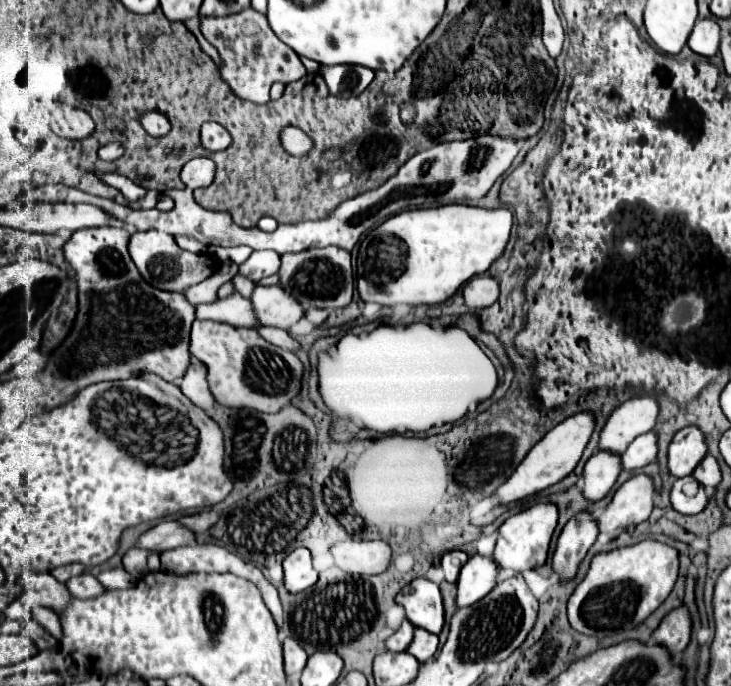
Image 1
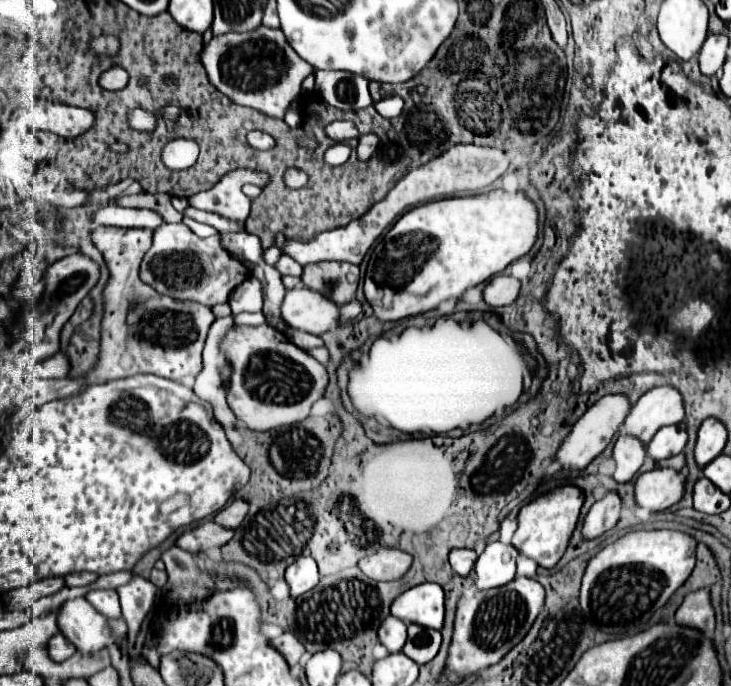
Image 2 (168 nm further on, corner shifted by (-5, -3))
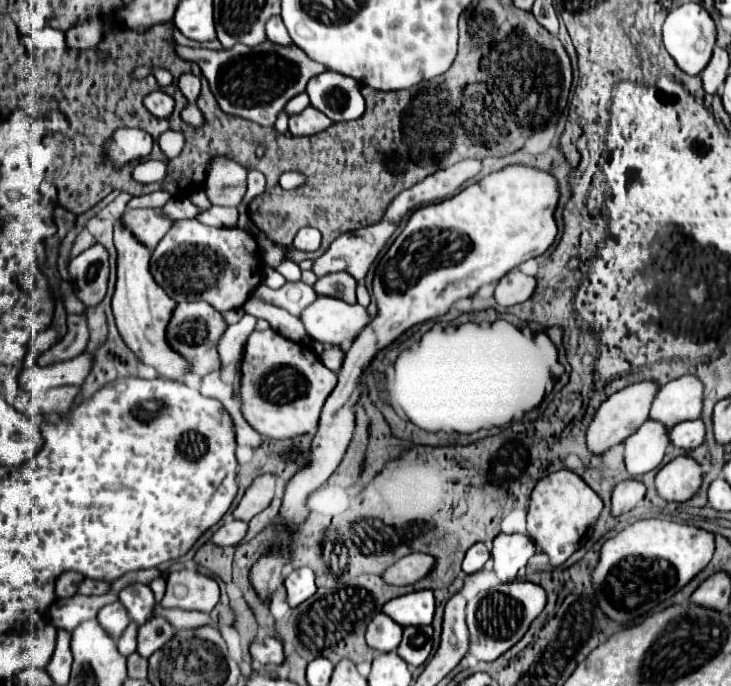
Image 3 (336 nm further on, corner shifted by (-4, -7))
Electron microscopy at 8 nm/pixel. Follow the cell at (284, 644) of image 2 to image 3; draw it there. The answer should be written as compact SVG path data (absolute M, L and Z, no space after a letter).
M265 637L261 643L251 643L249 653L251 653L253 661L259 661L259 663L277 663L279 665L285 659L283 645L275 637Z

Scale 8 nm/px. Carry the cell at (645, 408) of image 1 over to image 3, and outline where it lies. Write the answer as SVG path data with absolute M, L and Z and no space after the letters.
M683 375L683 377L675 379L675 381L669 381L667 385L661 387L661 391L655 397L653 407L651 407L651 419L663 421L665 425L673 427L681 421L699 419L701 411L703 411L703 383L695 375Z

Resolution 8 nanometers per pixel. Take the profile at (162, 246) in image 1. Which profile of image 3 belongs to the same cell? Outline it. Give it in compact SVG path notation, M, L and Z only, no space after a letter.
M183 219L175 221L173 229L169 229L169 233L155 247L151 255L151 273L175 301L207 301L223 313L243 307L249 293L261 285L263 259L251 231L239 227L209 227L197 219Z

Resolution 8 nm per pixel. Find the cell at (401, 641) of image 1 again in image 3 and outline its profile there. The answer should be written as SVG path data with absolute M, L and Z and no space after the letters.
M377 613L367 625L367 645L377 651L395 651L397 645L401 643L401 633L403 627L397 625L391 617L385 613Z

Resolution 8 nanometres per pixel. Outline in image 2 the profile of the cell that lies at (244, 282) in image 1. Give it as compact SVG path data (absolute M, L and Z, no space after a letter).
M258 259L256 269L250 269L250 271L262 283L262 299L264 299L264 309L262 311L268 319L268 325L284 331L286 323L282 321L282 317L278 313L278 305L282 303L282 297L286 293L284 285L282 285L282 275L260 259Z

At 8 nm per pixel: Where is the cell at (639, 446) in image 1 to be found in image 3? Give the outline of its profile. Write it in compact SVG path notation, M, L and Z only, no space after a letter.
M701 419L681 421L671 429L671 443L681 449L695 449L705 441L705 423Z

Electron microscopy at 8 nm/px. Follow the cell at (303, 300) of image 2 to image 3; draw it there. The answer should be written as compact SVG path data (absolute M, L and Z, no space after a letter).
M317 297L317 301L303 311L301 321L315 341L341 345L341 349L347 351L371 317L359 303L349 305L335 297Z

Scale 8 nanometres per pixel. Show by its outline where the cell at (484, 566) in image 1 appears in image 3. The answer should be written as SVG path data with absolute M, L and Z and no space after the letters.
M499 533L493 541L491 557L495 561L495 573L499 581L509 581L527 567L529 559L535 555L537 547L527 533Z

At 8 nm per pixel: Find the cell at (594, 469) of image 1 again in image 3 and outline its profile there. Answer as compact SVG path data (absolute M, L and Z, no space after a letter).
M645 421L637 433L625 441L625 465L631 477L653 471L663 461L665 449L671 445L669 427L661 421Z

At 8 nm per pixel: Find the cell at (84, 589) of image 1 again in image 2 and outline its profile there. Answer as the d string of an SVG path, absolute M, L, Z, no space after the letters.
M90 589L84 595L98 613L104 617L120 617L120 603L118 603L118 593L114 589Z

